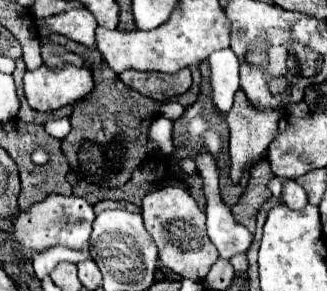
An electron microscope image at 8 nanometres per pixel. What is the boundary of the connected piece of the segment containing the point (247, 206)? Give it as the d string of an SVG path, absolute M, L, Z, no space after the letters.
M260 161L260 165L256 165L256 169L252 169L252 173L250 173L250 181L248 181L244 195L232 207L234 219L238 223L242 223L250 233L254 233L256 215L258 215L260 207L272 197L272 193L268 189L270 179L274 179L274 173L270 171L268 161Z

